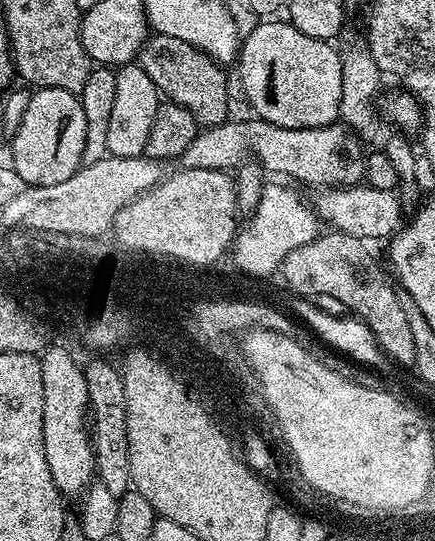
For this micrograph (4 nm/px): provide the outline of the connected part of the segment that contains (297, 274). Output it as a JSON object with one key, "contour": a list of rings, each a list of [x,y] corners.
{"contour":[[[341,232],[326,233],[300,248],[285,251],[280,263],[283,280],[295,290],[295,295],[319,294],[322,298],[339,302],[343,311],[368,326],[387,359],[395,358],[406,368],[413,367],[416,343],[391,275],[382,271],[381,264],[374,259],[373,252],[366,247],[369,245],[363,239]]]}

